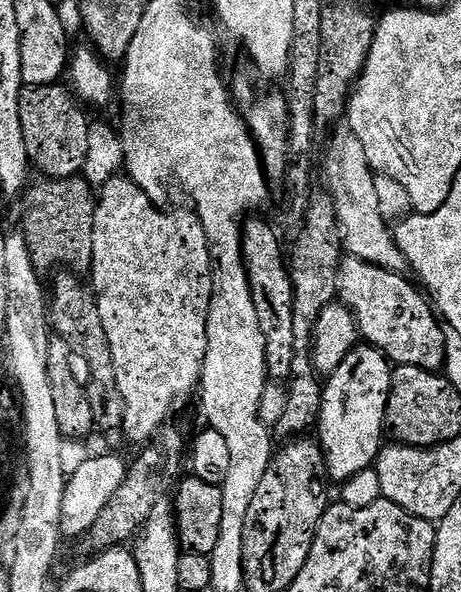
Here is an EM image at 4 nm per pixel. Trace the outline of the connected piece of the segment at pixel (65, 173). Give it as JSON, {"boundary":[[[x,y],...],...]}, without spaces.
{"boundary":[[[64,85],[34,87],[19,100],[18,112],[23,120],[23,132],[41,142],[30,140],[27,144],[30,163],[42,170],[49,180],[72,178],[82,169],[83,162],[76,158],[77,150],[84,151],[89,145],[91,121],[84,114],[82,103]]]}

